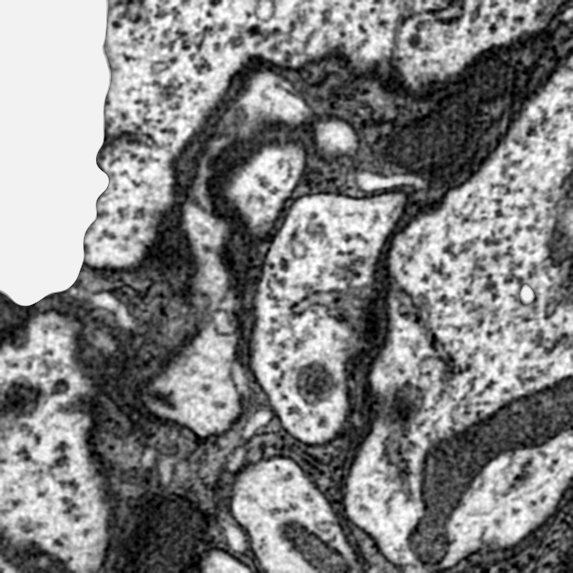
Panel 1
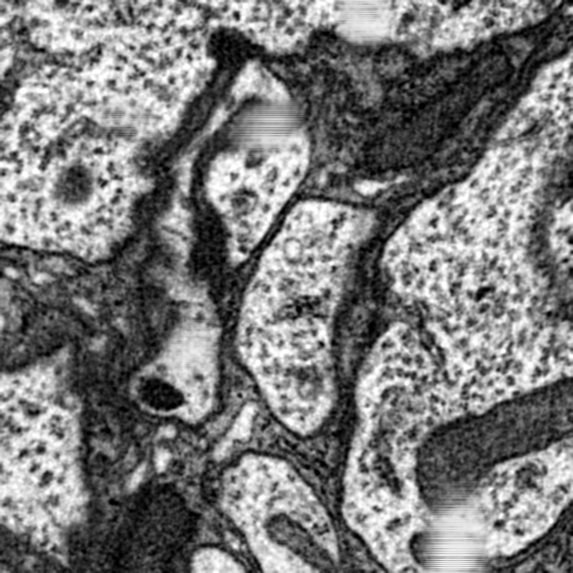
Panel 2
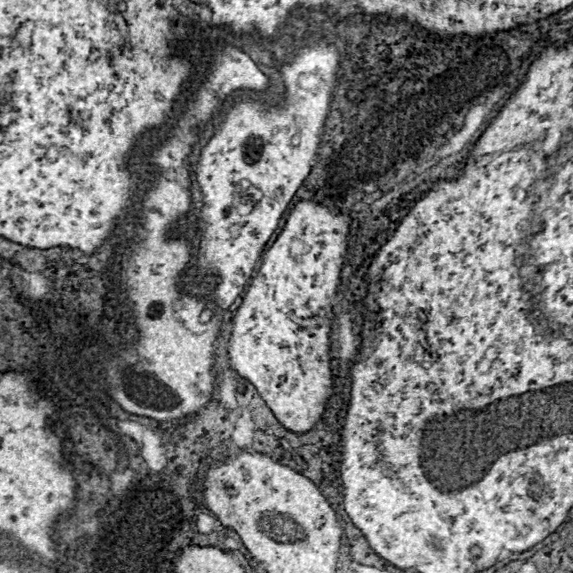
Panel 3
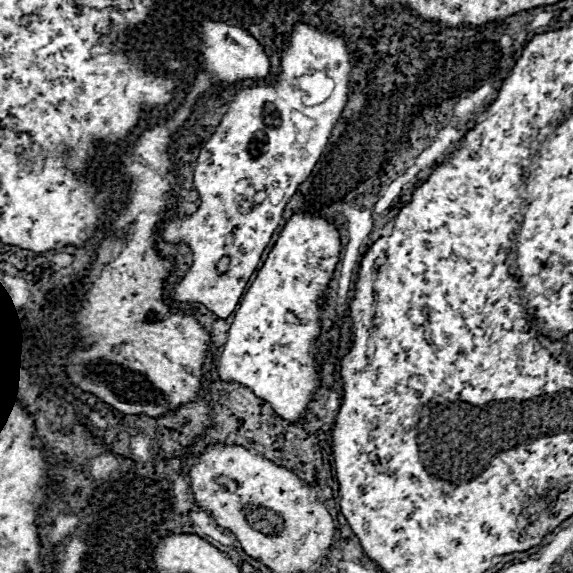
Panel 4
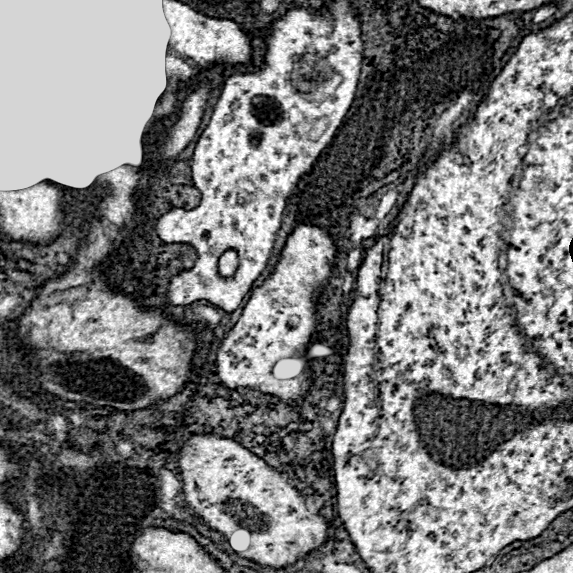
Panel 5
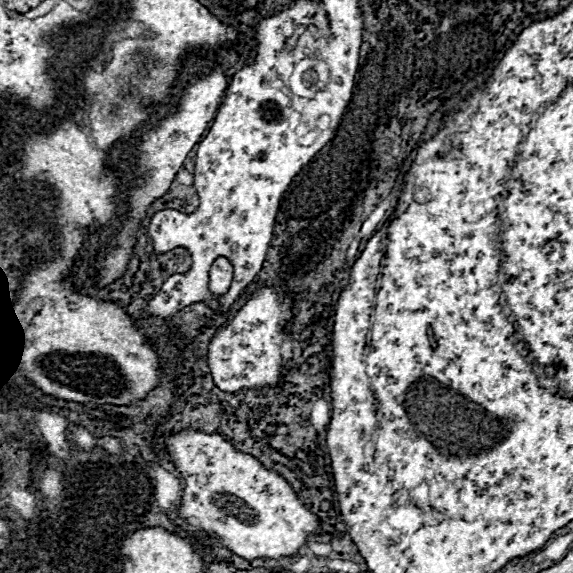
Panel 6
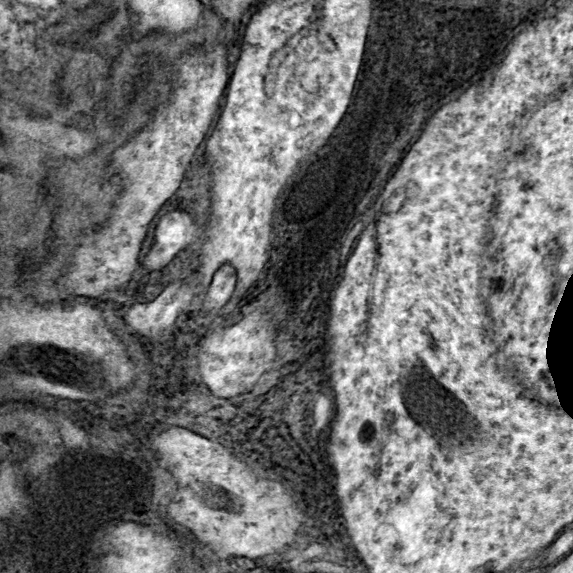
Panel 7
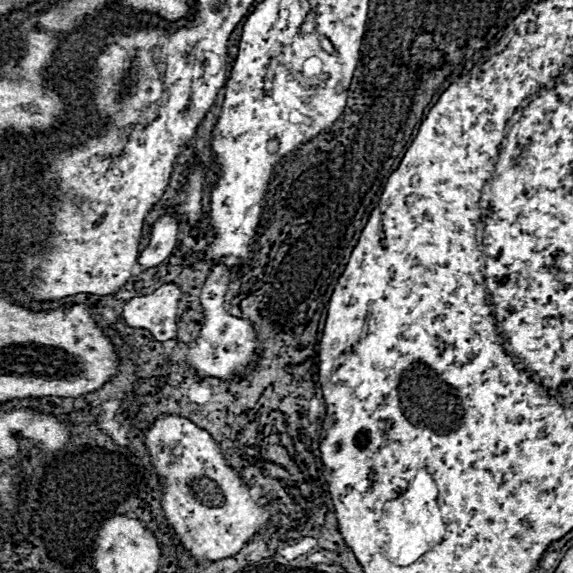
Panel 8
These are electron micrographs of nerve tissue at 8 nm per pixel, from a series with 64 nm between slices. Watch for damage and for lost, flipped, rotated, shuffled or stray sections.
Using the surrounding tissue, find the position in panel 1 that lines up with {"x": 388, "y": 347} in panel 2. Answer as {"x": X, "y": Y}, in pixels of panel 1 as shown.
{"x": 390, "y": 347}

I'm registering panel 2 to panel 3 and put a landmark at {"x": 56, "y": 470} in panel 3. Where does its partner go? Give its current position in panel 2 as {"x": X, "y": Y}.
{"x": 60, "y": 472}

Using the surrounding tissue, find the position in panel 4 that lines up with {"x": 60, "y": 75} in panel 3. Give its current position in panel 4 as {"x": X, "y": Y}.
{"x": 57, "y": 74}

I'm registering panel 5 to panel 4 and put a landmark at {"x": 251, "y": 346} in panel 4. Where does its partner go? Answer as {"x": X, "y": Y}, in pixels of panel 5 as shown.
{"x": 259, "y": 343}

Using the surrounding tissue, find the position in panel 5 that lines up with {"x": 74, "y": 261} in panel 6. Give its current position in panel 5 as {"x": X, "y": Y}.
{"x": 74, "y": 262}

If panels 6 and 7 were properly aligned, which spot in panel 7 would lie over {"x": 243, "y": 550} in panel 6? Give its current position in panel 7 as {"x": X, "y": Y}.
{"x": 245, "y": 548}

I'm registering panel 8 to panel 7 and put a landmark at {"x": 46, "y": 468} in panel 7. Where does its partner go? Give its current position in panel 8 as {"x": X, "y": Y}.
{"x": 55, "y": 463}

